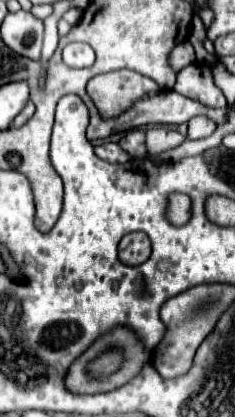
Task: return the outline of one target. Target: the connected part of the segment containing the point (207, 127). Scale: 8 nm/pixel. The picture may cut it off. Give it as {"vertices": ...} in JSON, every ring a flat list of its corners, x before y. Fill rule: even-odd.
{"vertices":[[194,118,194,120,188,124,188,134,186,134,186,140,206,138,206,136,210,136,214,130,216,130,214,122,208,122,206,118]]}

